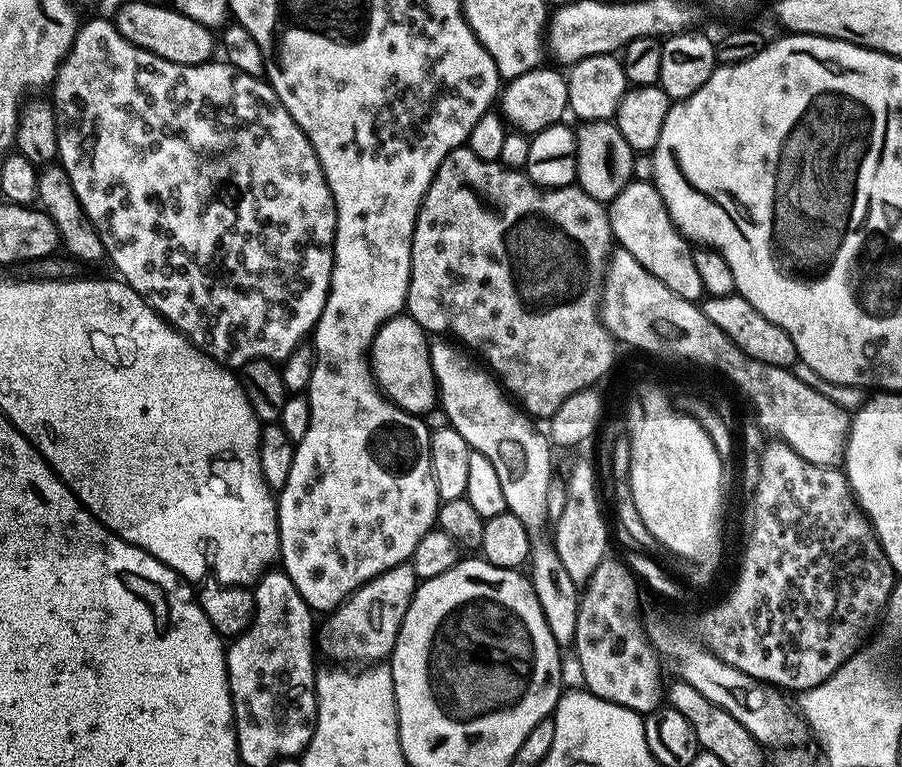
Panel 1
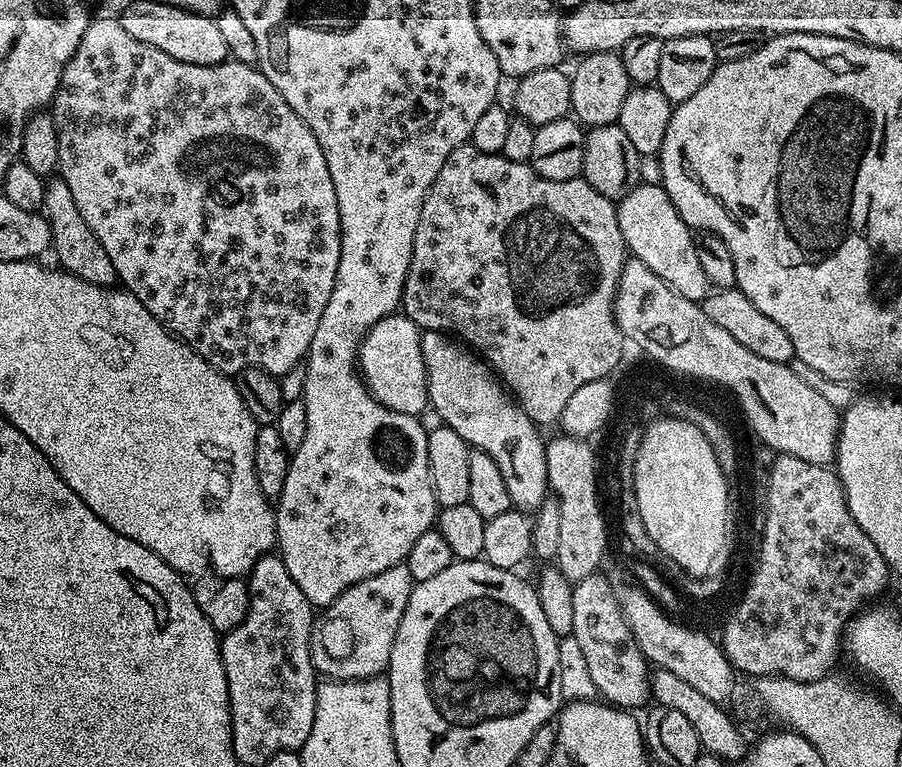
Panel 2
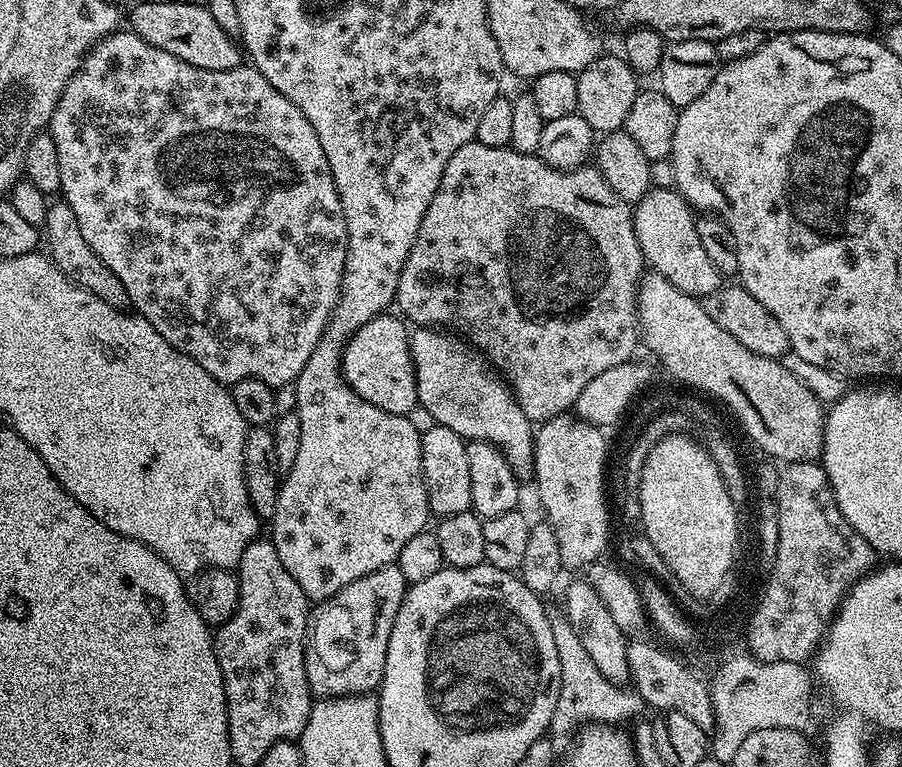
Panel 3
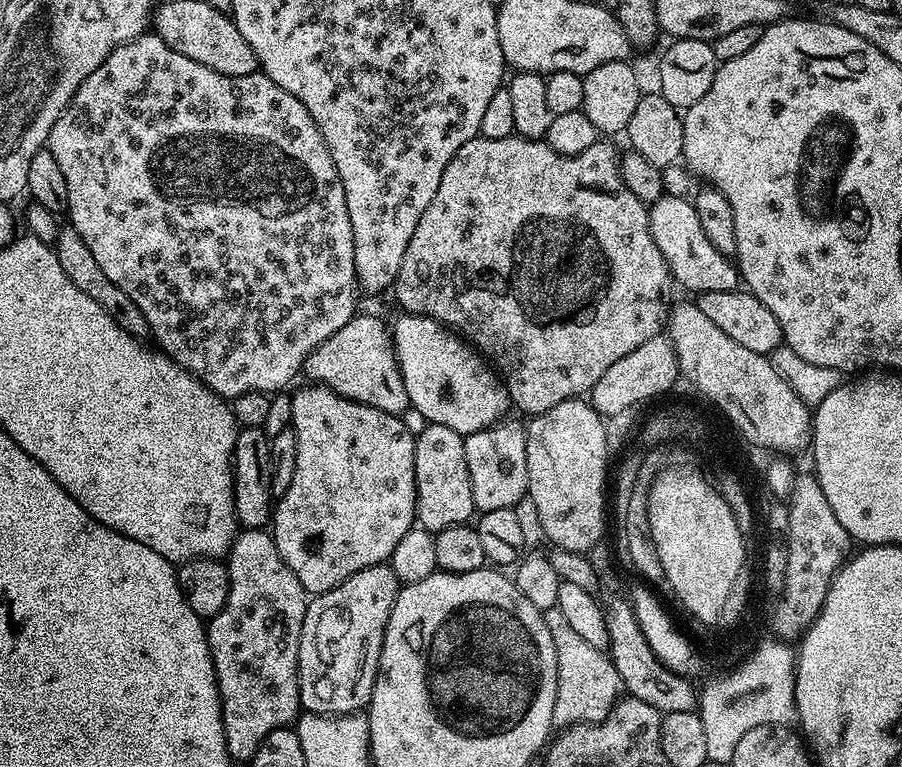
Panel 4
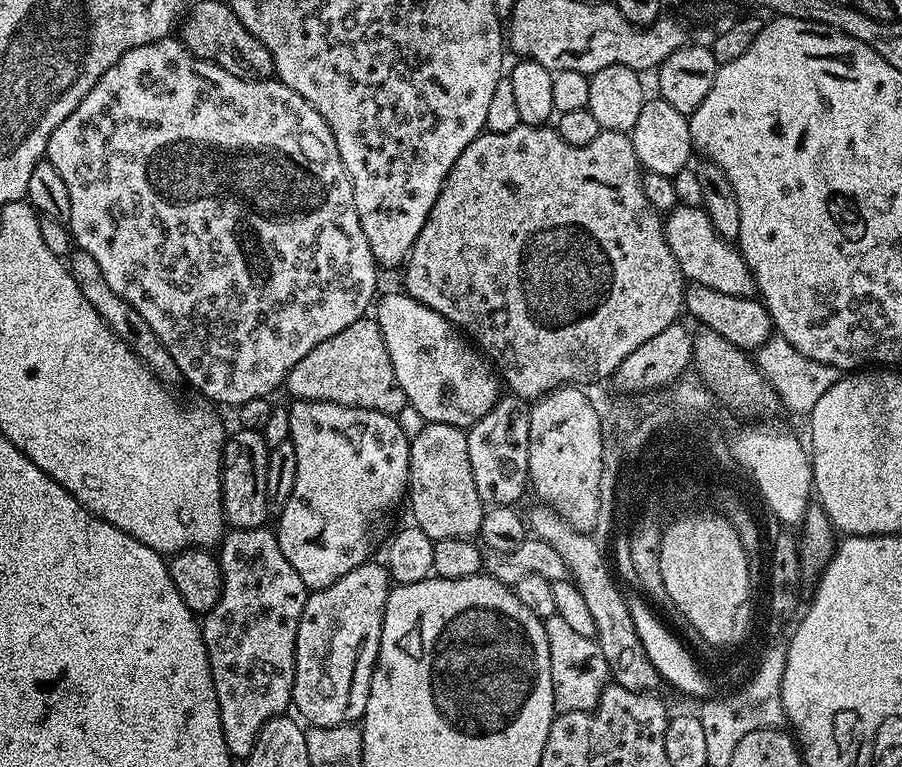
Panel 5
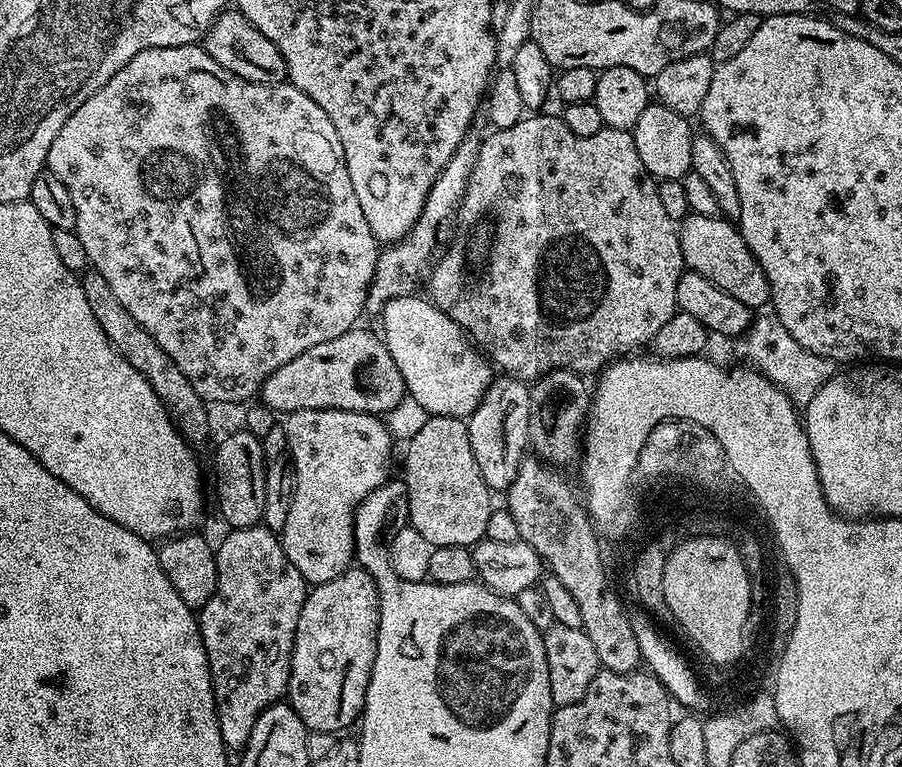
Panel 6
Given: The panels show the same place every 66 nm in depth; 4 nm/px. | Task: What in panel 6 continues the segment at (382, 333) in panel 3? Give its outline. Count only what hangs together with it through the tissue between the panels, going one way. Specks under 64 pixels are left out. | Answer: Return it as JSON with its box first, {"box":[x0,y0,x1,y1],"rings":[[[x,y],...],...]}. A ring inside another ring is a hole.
{"box":[259,326,404,418],"rings":[[[363,326],[351,328],[346,334],[338,334],[338,338],[330,338],[330,342],[318,342],[318,346],[310,346],[298,358],[290,358],[286,366],[278,366],[274,374],[266,377],[260,386],[259,399],[266,407],[277,414],[290,412],[364,412],[370,418],[380,418],[390,410],[394,410],[404,399],[404,383],[394,358],[390,358],[390,350],[383,339]]]}

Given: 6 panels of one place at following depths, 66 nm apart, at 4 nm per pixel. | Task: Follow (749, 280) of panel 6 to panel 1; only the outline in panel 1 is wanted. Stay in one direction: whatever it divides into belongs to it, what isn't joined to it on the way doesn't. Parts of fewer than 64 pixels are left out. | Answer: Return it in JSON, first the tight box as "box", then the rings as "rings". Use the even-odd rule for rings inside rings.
{"box":[607,180,704,302],"rings":[[[633,180],[610,201],[607,210],[613,241],[634,254],[634,258],[638,258],[638,262],[642,262],[642,266],[658,278],[658,282],[670,286],[678,298],[696,302],[704,296],[702,278],[694,267],[693,245],[674,226],[655,184]]]}

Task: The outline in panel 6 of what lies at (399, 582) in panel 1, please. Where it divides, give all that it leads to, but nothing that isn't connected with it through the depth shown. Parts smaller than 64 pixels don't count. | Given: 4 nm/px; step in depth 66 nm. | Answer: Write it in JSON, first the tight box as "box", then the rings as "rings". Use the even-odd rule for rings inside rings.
{"box":[286,566,380,734],"rings":[[[352,566],[336,575],[333,580],[317,583],[304,599],[302,614],[298,614],[298,630],[294,634],[290,678],[286,693],[287,703],[302,718],[304,725],[314,732],[340,734],[361,719],[364,699],[374,666],[378,642],[380,599],[374,578],[363,567]]]}

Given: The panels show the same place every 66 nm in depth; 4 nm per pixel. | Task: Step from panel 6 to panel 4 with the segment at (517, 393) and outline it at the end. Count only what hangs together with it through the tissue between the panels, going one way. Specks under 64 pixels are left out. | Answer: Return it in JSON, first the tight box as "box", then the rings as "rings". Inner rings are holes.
{"box":[464,418,527,513],"rings":[[[505,418],[464,437],[466,470],[470,470],[470,490],[474,490],[477,513],[516,508],[519,500],[527,497],[525,431],[523,423]]]}

